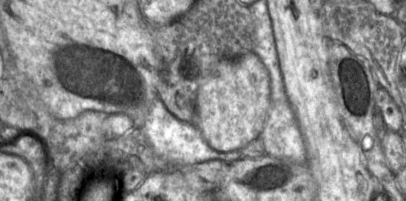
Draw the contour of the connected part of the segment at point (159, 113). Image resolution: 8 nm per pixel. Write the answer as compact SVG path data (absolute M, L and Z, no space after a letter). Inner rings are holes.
M160 98L152 104L141 127L155 153L172 166L186 166L212 160L234 162L242 158L241 151L218 152L212 149L192 123L183 122L174 117L165 107Z

